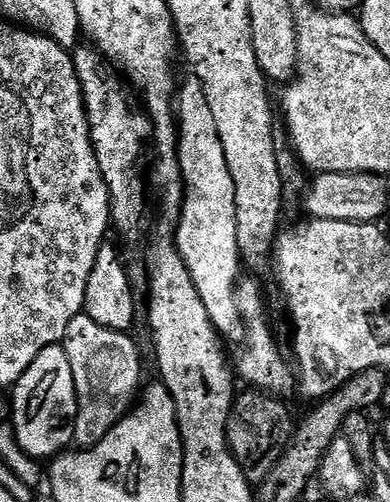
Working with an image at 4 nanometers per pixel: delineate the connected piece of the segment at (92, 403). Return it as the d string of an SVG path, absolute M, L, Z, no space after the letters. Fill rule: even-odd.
M85 312L71 320L61 344L65 355L69 355L69 367L73 367L73 383L77 391L74 444L90 447L105 439L105 435L109 435L109 431L113 431L116 423L136 404L141 389L139 376L143 373L139 349L131 335L101 327L101 323L93 323Z

